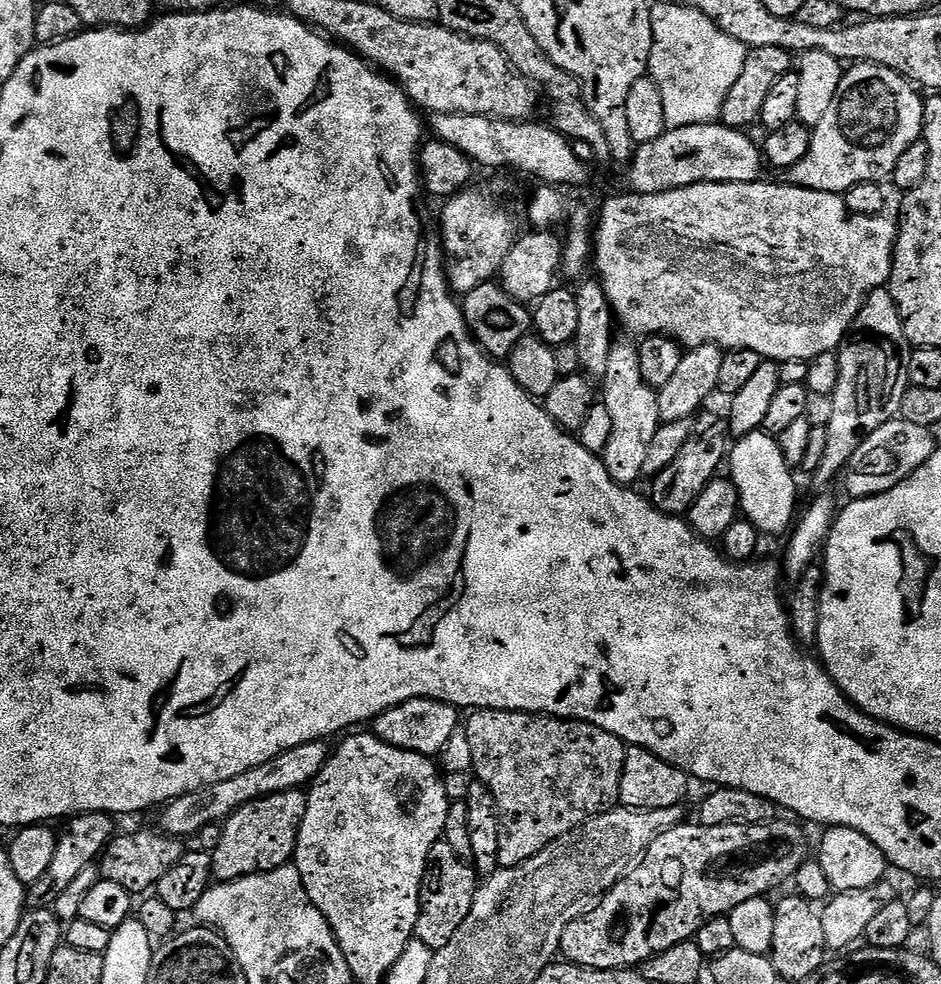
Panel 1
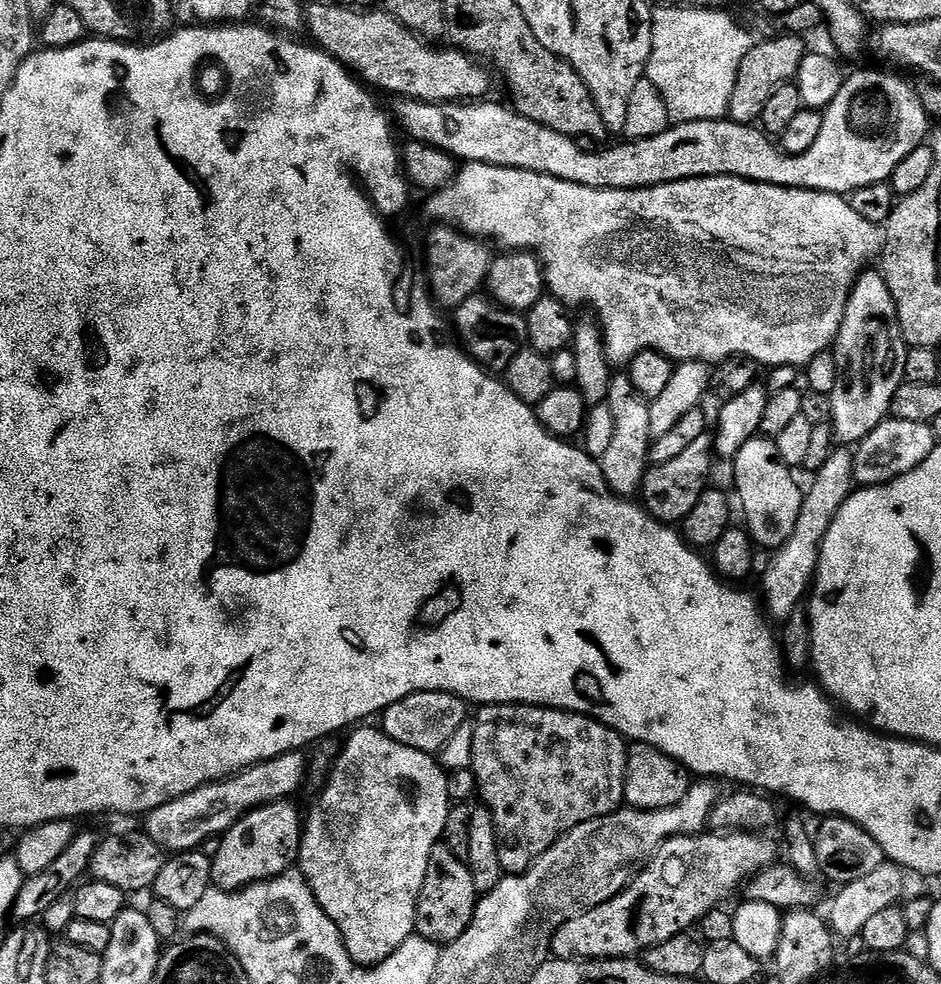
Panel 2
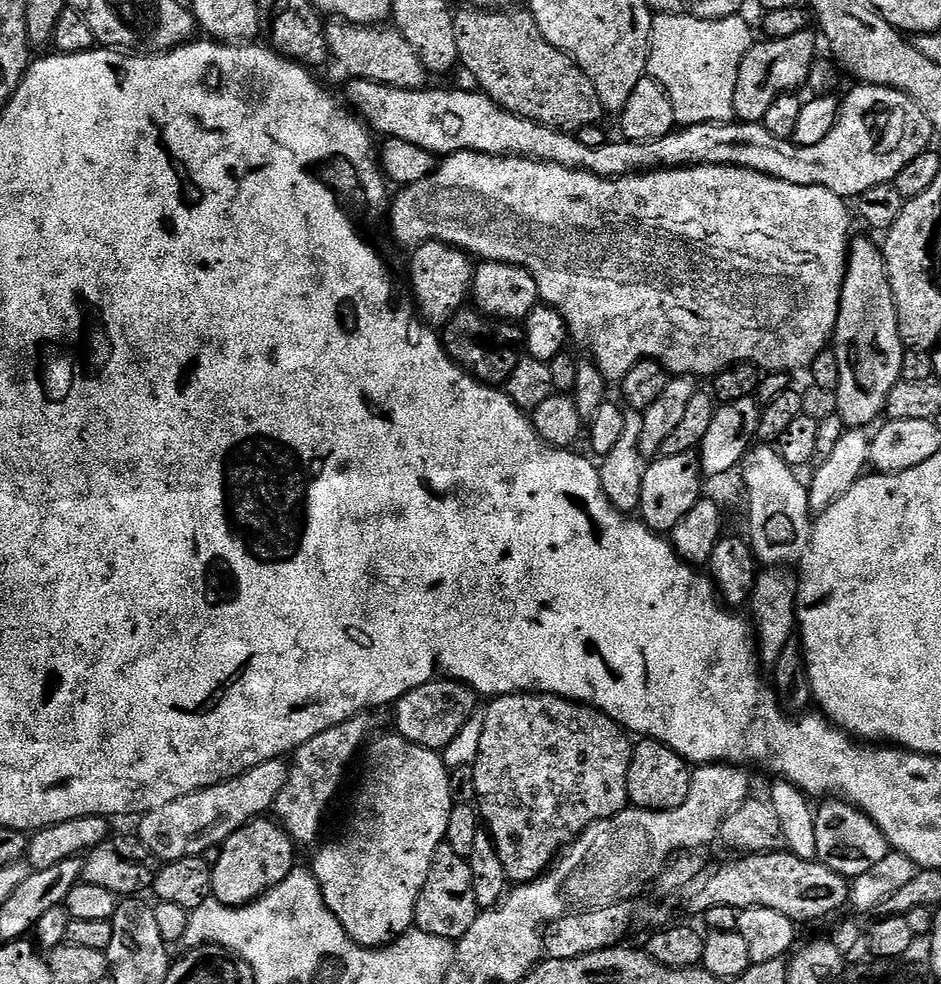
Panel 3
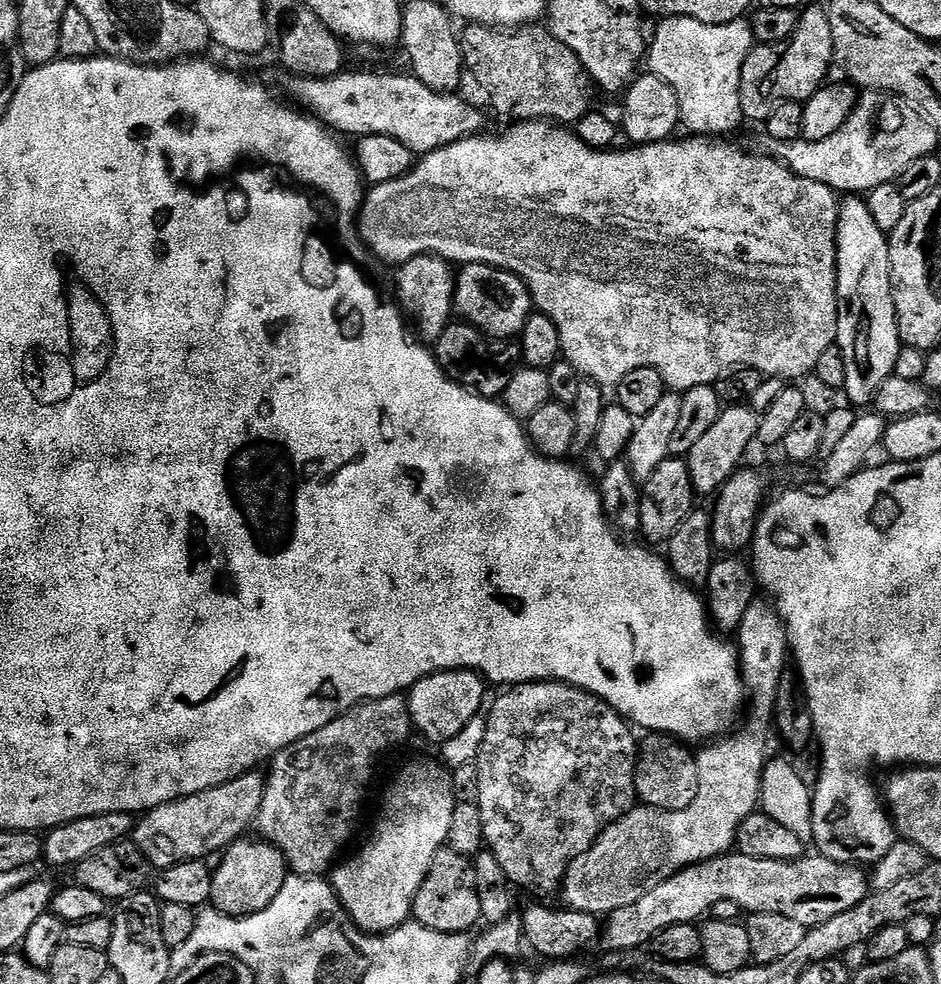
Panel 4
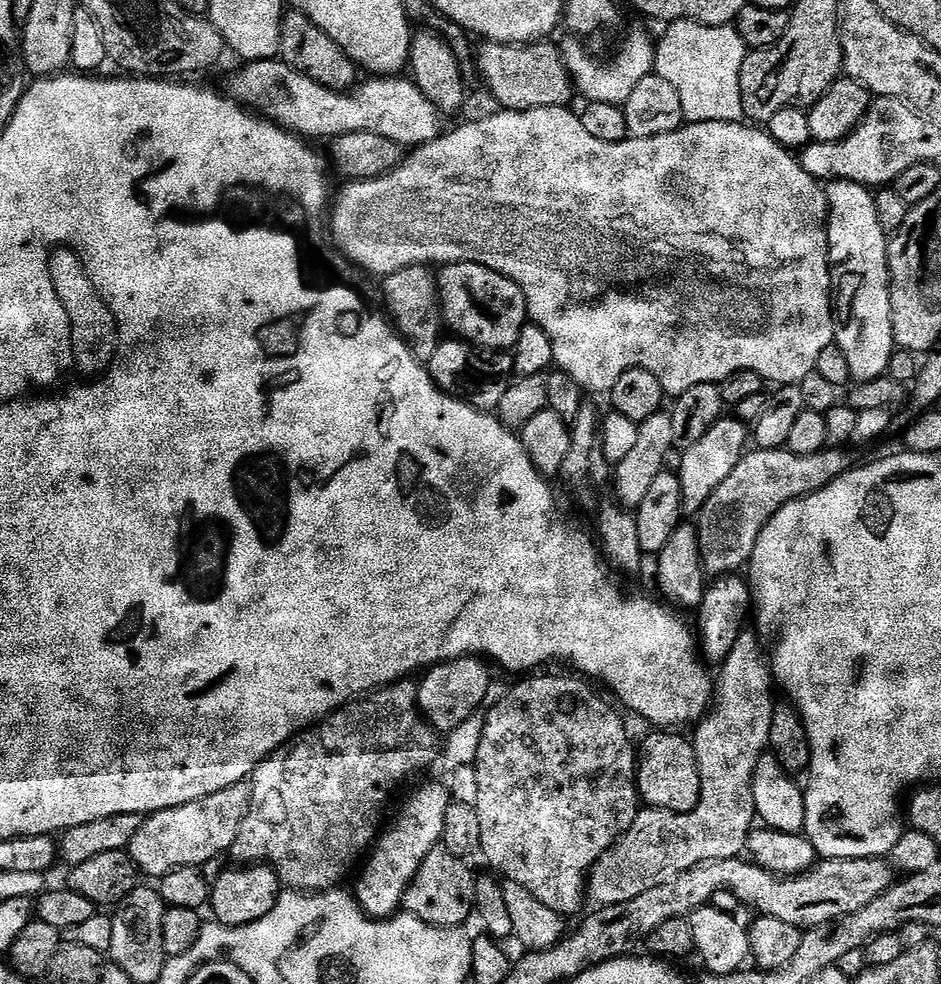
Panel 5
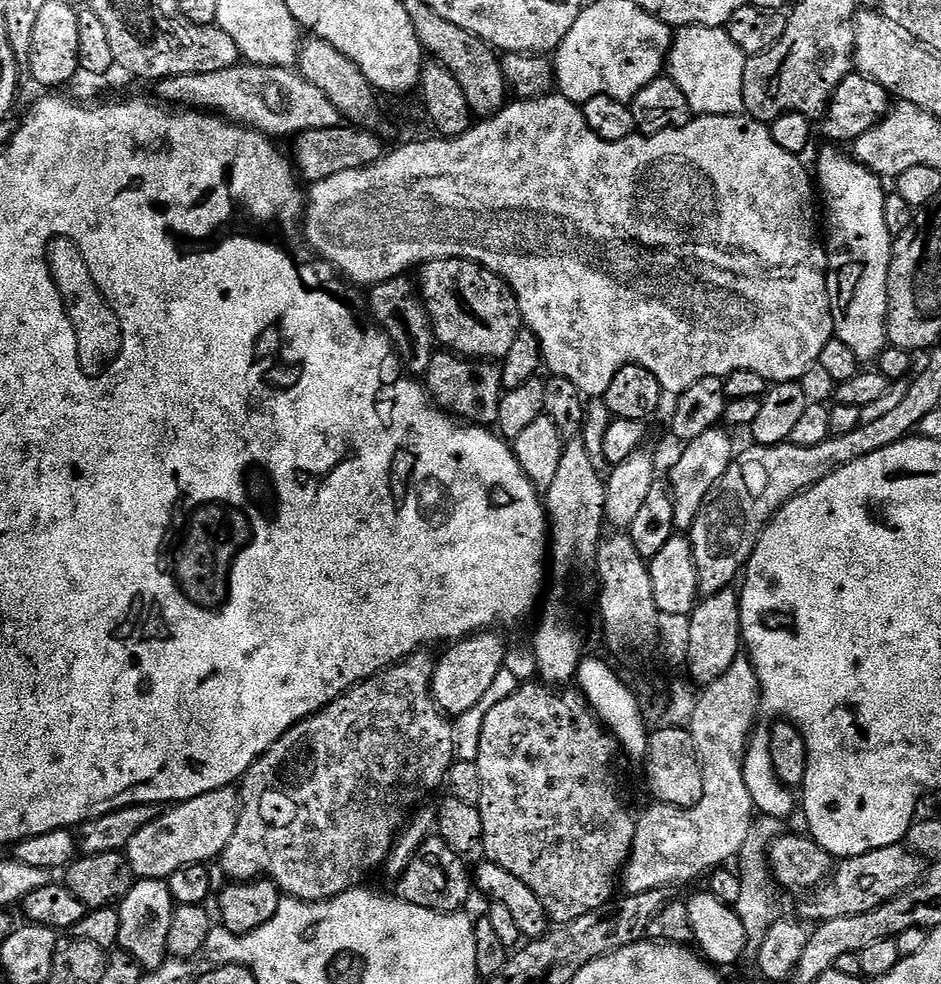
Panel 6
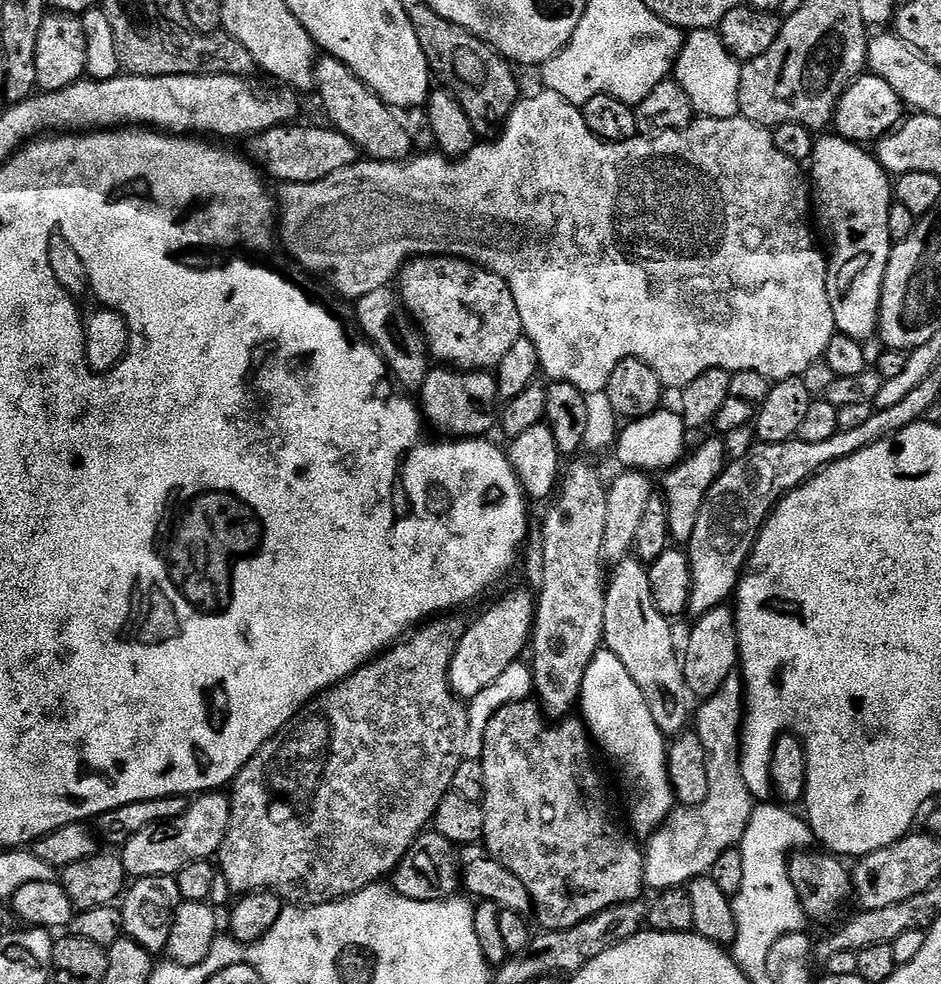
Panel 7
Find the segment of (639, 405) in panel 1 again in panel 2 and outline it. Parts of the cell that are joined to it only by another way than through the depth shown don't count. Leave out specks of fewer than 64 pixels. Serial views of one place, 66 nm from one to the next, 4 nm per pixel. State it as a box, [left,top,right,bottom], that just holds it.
[598,374,654,498]

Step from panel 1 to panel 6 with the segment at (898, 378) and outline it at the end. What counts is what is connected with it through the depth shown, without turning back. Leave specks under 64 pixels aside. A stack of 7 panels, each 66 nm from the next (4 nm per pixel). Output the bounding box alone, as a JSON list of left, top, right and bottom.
[816,146,894,362]

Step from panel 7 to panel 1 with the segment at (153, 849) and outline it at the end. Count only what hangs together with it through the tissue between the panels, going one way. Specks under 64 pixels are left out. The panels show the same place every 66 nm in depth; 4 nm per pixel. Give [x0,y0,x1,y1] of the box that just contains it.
[159,740,330,838]

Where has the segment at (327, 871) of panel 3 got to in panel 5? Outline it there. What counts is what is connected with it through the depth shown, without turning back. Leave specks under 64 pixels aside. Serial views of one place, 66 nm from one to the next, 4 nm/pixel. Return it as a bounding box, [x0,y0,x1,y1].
[354,783,454,918]

